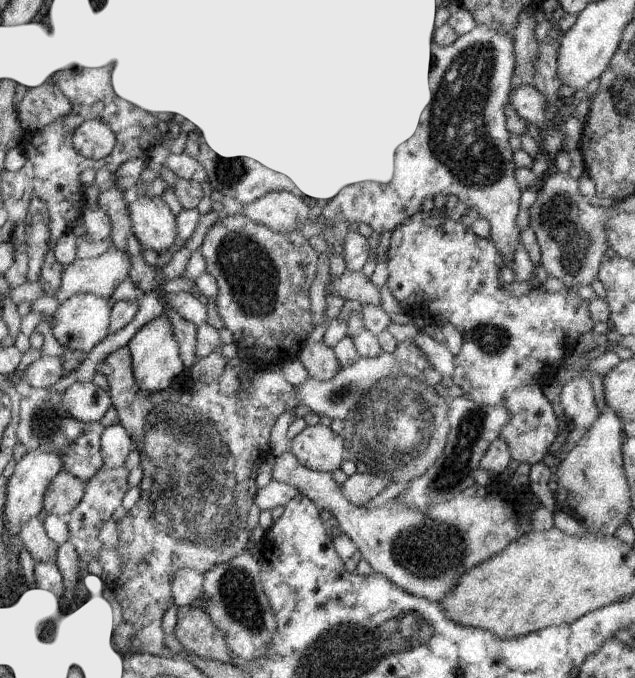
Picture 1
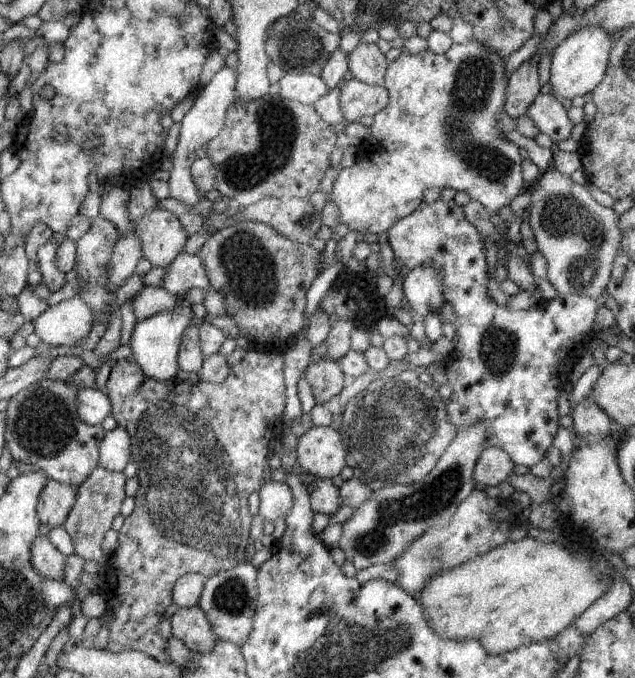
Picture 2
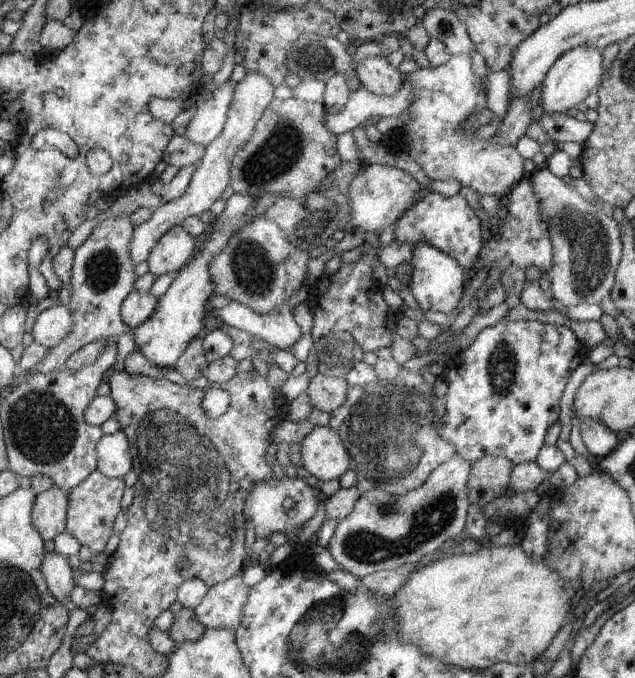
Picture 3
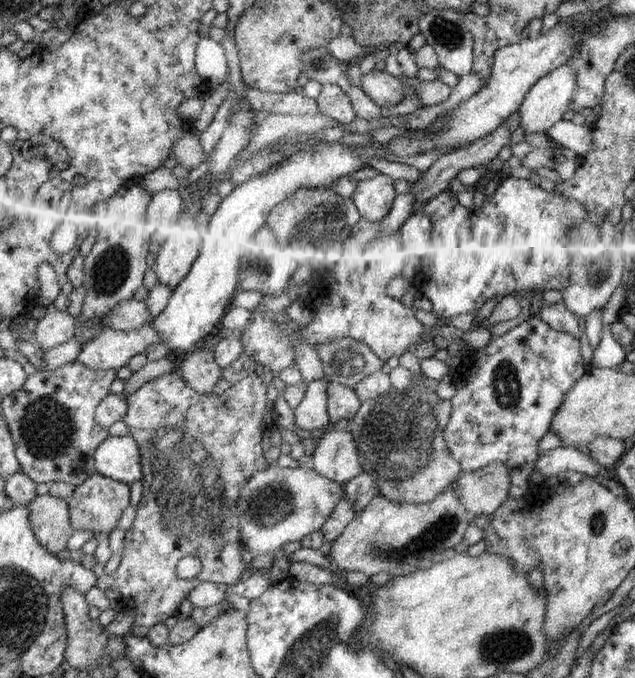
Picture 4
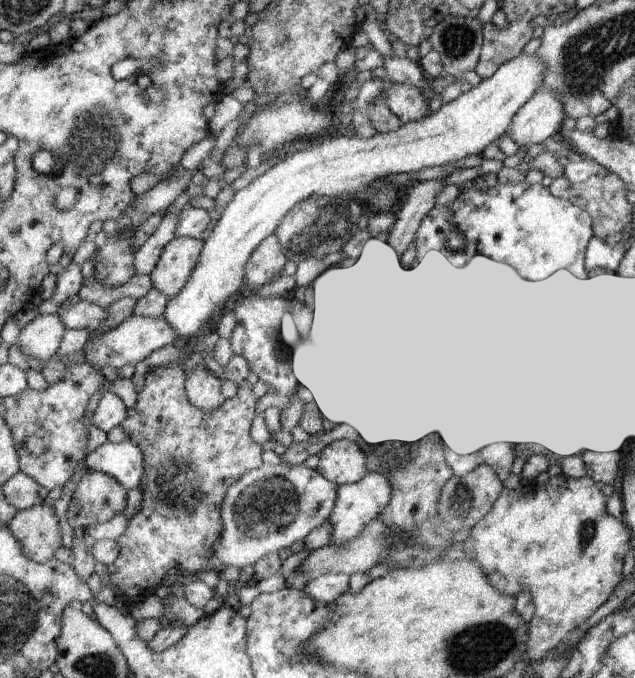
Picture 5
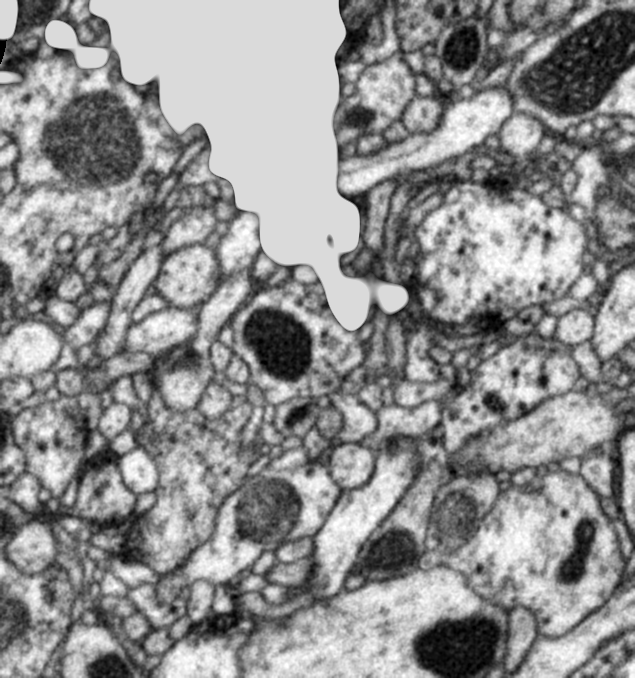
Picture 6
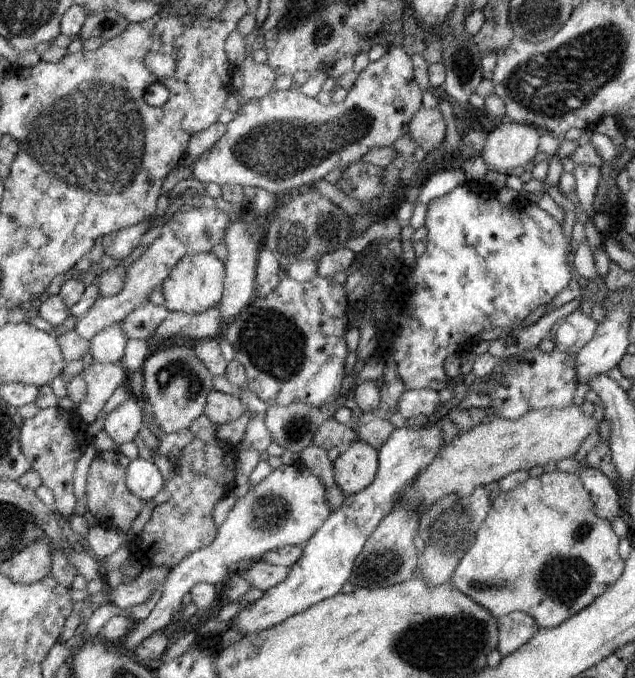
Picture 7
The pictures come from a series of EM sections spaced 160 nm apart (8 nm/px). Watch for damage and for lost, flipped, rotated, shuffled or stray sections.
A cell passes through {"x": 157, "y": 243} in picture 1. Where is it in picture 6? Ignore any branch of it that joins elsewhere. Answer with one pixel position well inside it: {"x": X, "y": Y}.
{"x": 188, "y": 278}

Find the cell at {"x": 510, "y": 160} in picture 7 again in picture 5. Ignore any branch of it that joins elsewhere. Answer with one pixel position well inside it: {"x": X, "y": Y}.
{"x": 542, "y": 117}

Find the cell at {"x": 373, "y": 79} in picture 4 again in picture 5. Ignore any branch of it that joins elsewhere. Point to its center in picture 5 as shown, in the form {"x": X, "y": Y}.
{"x": 409, "y": 104}

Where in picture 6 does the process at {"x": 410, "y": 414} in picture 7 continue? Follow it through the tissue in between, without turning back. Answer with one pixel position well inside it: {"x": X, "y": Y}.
{"x": 409, "y": 395}

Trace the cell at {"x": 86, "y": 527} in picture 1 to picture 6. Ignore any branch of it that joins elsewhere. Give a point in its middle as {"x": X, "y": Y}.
{"x": 103, "y": 500}

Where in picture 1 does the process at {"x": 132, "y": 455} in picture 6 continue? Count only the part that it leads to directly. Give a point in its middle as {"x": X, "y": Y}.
{"x": 116, "y": 444}

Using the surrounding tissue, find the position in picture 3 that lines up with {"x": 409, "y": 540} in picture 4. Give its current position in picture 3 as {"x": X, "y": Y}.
{"x": 403, "y": 540}

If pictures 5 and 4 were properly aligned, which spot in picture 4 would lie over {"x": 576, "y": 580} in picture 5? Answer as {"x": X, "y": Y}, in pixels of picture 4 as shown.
{"x": 582, "y": 580}

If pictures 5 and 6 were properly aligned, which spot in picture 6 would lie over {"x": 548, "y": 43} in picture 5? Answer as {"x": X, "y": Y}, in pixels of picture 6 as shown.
{"x": 548, "y": 43}

